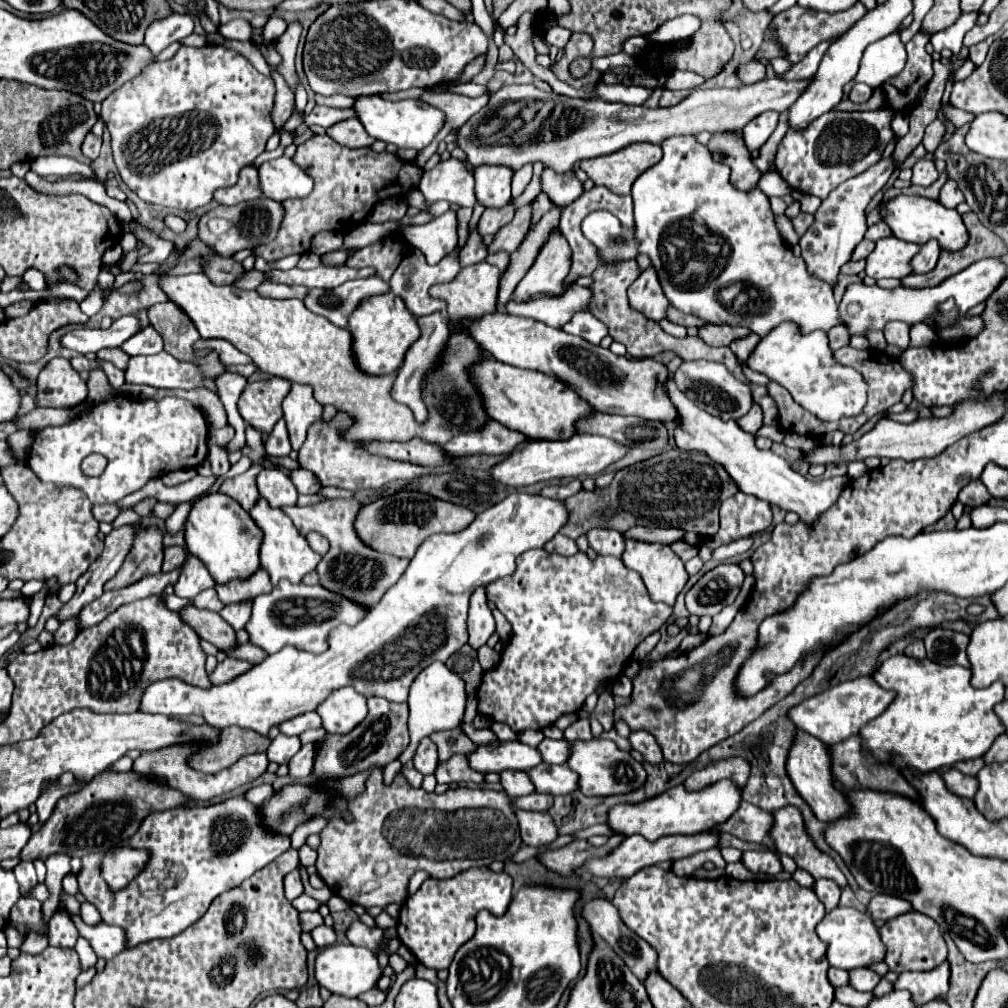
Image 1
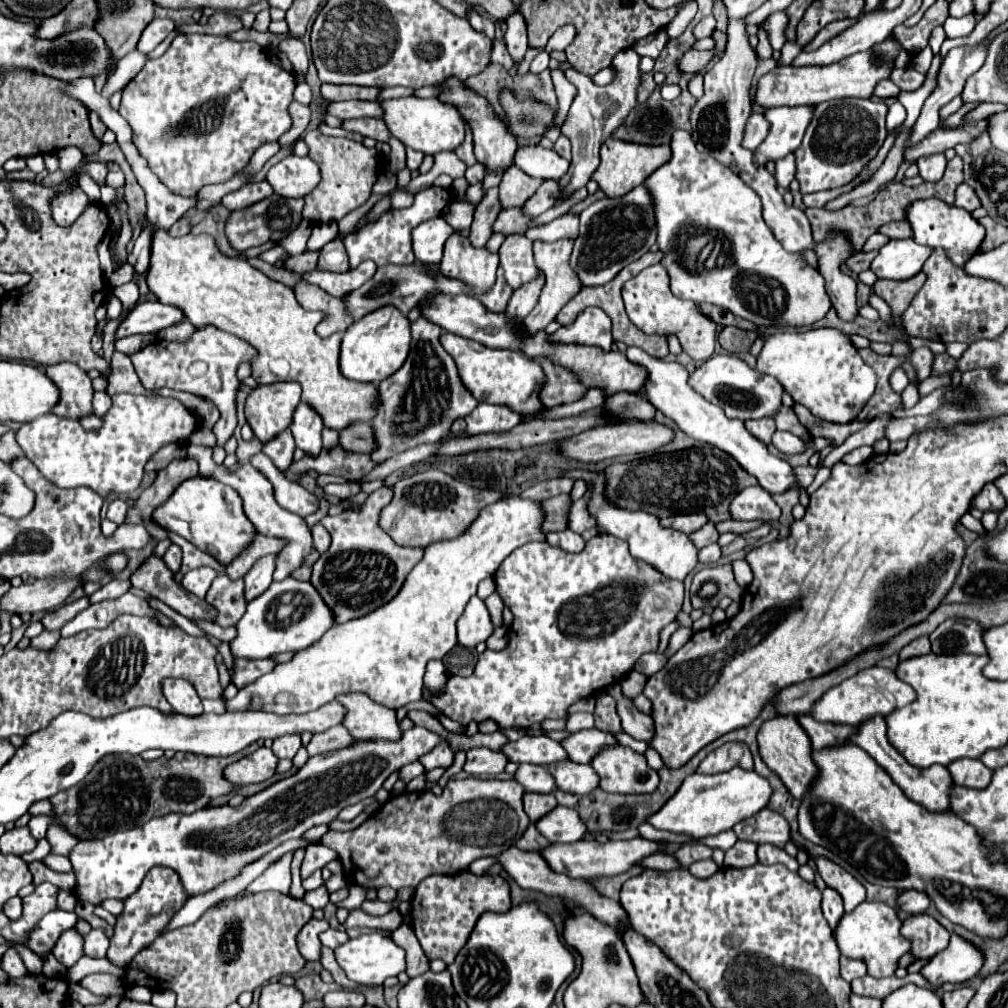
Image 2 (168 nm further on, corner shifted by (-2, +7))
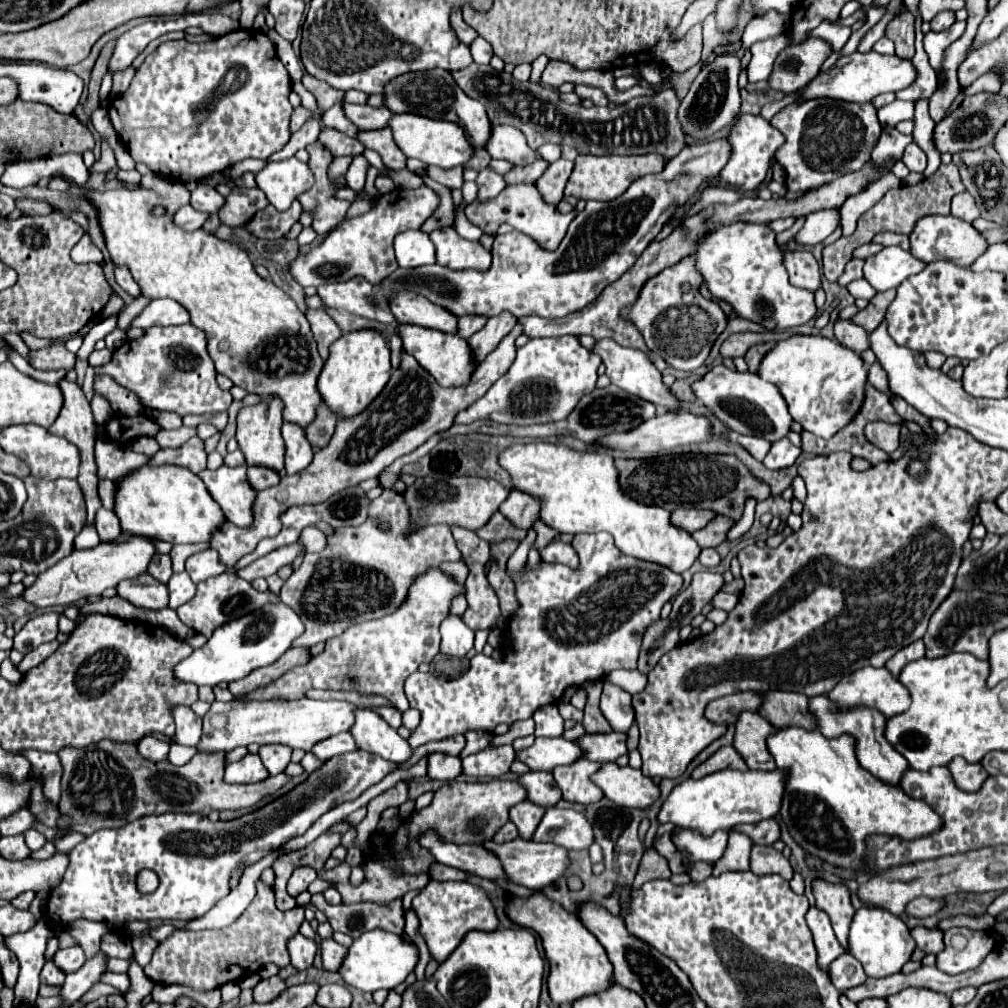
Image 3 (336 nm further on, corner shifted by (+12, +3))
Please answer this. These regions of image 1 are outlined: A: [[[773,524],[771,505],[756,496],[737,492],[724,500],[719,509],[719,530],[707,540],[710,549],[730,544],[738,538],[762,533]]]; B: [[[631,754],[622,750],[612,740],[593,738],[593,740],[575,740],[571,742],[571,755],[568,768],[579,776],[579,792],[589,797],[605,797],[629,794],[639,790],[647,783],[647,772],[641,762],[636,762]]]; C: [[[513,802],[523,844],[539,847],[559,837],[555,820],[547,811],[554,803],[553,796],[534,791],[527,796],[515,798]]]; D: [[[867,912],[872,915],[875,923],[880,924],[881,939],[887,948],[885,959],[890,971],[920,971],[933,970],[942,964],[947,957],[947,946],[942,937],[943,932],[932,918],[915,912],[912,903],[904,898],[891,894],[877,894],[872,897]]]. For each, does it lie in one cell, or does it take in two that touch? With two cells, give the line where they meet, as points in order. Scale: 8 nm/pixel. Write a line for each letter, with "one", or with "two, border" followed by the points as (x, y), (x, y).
A: one
B: one
C: two, border (516, 809), (531, 810), (546, 811)
D: two, border (913, 911), (907, 911), (888, 919), (880, 925)

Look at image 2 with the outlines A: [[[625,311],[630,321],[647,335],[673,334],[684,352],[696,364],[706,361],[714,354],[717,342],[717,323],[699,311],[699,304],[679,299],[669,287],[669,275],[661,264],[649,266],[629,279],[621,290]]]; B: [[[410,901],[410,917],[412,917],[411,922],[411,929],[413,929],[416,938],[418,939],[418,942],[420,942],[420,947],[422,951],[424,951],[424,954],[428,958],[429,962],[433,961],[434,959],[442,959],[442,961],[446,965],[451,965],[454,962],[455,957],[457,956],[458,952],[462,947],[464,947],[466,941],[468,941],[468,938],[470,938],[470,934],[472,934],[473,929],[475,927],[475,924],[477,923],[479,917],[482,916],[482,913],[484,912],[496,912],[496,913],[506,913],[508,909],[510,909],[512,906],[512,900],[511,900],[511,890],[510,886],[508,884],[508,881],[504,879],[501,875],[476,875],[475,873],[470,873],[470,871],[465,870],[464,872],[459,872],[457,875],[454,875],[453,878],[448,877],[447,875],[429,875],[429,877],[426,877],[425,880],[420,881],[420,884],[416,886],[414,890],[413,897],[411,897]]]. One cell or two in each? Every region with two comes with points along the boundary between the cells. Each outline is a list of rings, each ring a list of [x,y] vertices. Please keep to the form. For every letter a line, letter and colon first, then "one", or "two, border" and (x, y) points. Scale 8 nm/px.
A: one
B: one

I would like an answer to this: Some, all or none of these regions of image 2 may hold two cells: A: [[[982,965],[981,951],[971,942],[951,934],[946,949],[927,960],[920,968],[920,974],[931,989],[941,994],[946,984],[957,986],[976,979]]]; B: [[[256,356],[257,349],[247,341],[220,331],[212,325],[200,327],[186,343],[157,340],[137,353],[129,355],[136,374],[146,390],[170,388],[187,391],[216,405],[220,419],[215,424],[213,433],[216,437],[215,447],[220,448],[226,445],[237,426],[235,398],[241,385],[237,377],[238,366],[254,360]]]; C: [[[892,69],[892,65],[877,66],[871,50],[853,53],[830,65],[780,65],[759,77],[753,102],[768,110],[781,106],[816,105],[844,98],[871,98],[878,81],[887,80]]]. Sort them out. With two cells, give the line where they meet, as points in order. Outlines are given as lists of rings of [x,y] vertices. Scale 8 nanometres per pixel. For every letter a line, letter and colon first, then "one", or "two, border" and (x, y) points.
A: one
B: one
C: one

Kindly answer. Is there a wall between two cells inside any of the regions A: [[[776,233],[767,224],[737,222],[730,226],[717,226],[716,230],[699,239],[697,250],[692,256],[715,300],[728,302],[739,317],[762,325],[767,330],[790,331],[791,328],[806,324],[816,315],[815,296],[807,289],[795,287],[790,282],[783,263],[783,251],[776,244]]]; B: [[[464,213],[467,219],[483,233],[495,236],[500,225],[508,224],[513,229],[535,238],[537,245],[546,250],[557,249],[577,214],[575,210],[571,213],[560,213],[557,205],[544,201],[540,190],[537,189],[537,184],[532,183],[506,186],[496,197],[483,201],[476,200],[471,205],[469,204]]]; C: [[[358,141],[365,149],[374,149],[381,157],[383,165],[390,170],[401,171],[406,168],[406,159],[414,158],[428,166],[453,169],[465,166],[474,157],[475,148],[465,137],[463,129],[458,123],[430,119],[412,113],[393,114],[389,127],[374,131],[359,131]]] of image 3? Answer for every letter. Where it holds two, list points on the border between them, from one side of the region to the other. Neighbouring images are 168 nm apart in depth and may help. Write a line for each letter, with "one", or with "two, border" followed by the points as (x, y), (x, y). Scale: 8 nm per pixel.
A: one
B: one
C: two, border (388, 128), (392, 131), (393, 139), (406, 158)

